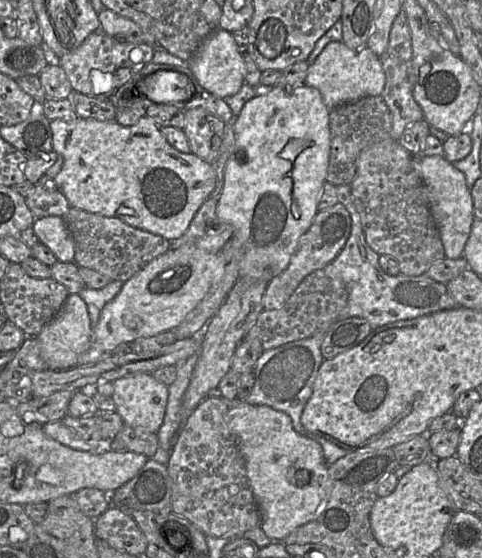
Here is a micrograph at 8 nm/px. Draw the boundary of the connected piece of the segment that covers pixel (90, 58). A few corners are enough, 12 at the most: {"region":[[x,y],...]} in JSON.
{"region":[[100,29],[54,60],[73,92],[93,96],[93,70],[135,71],[155,48]]}

